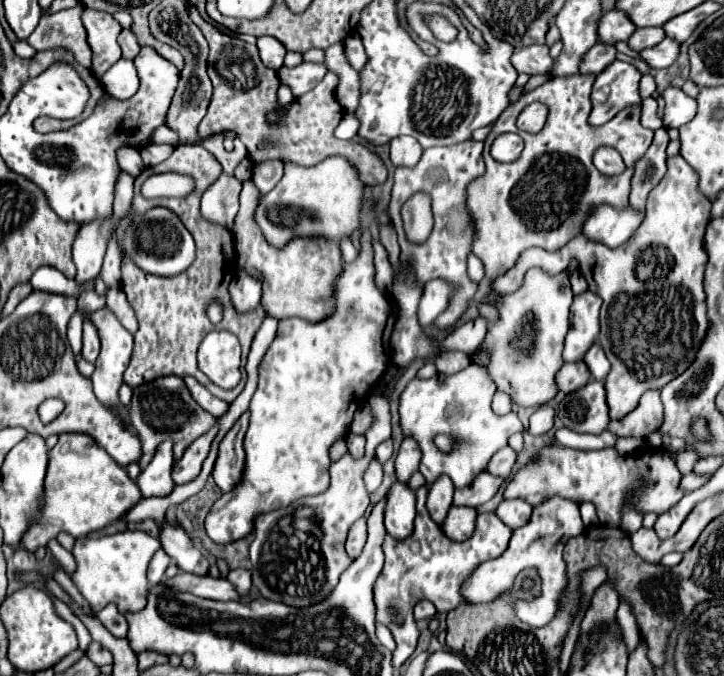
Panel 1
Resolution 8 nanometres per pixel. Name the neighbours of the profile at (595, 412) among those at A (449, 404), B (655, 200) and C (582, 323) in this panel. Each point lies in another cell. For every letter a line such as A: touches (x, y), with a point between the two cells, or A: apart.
A: apart
B: touches (606, 400)
C: apart

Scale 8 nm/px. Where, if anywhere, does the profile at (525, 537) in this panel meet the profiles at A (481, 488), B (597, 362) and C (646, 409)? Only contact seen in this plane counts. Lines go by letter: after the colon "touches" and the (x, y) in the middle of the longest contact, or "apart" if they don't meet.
A: apart
B: apart
C: apart

